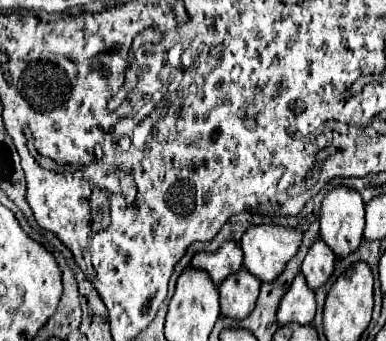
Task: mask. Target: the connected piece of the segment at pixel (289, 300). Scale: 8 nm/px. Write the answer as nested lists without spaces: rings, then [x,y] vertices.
[[[299,273],[295,281],[291,283],[289,291],[281,299],[281,305],[277,311],[277,323],[279,325],[285,325],[285,323],[307,325],[313,321],[315,309],[317,309],[315,293],[307,287],[303,273]]]

